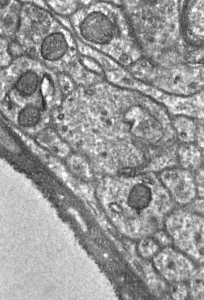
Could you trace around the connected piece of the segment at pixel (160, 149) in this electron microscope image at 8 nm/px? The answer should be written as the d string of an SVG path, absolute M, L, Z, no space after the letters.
M105 80L89 86L76 86L64 96L62 103L51 113L51 126L69 144L73 152L81 153L90 162L97 177L132 176L156 173L179 167L179 141L166 108L137 90L115 86Z

